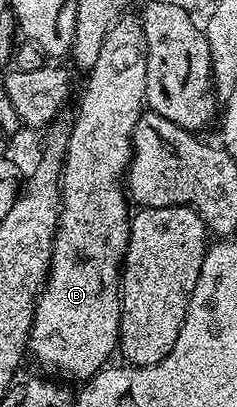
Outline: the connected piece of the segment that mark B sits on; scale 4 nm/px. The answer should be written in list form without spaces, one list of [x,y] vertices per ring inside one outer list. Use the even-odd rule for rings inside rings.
[[[139,16],[121,17],[106,35],[94,67],[87,70],[88,82],[80,93],[80,106],[72,117],[64,172],[60,174],[60,217],[56,221],[56,235],[52,239],[52,265],[36,299],[26,346],[30,357],[38,364],[45,365],[49,374],[61,373],[64,377],[79,379],[92,377],[111,362],[108,360],[112,353],[114,357],[120,344],[121,265],[128,246],[130,220],[130,201],[122,178],[132,157],[132,132],[140,114],[146,109],[147,58]]]

